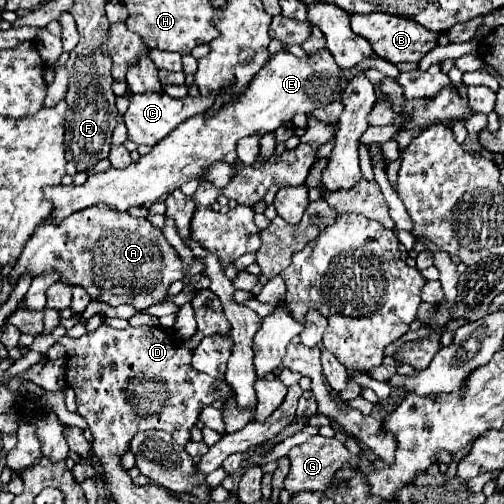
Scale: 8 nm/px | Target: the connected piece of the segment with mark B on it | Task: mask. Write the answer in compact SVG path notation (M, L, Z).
M353 13L351 15L351 29L355 35L365 37L371 45L373 51L391 61L391 63L399 63L399 61L413 61L417 63L427 51L431 51L437 45L437 39L441 33L437 31L427 31L423 25L419 25L413 19L407 17L399 17L399 15L389 15L389 13Z

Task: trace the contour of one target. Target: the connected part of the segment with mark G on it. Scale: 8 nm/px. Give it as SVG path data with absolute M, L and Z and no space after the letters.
M313 435L309 441L305 441L303 445L293 447L287 453L289 461L291 461L291 471L285 479L285 489L295 495L299 491L325 491L331 485L331 479L335 475L337 469L341 469L345 463L355 465L359 459L353 457L345 445L341 441L337 441L335 437L323 437L323 435Z

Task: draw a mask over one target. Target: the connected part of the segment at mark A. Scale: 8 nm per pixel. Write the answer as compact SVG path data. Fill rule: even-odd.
M99 203L95 207L75 211L75 215L69 215L59 225L51 223L51 217L43 219L43 223L29 237L29 241L27 241L27 245L25 245L25 249L23 249L23 253L21 253L21 257L9 277L17 279L23 273L39 275L39 273L45 273L51 269L61 273L63 283L85 287L87 293L91 295L91 299L105 301L109 305L127 303L137 309L147 309L149 305L159 303L167 295L167 289L173 281L181 279L185 273L189 273L189 275L201 273L203 263L195 261L195 265L189 271L185 271L177 251L167 243L161 229L153 227L149 219L135 219L125 211L111 211L111 207L103 207L103 203Z

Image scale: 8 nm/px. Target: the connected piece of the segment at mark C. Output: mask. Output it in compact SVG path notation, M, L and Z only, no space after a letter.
M141 93L141 95L131 95L131 103L129 109L125 111L123 119L125 119L125 127L127 127L127 137L137 143L137 145L155 145L159 143L163 137L167 137L177 125L181 125L185 119L197 115L197 113L205 113L211 105L213 105L213 97L185 97L185 99L173 99L165 93Z

